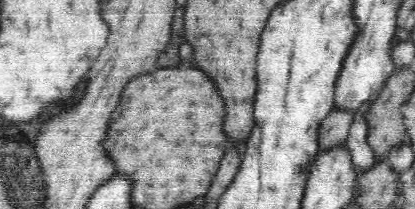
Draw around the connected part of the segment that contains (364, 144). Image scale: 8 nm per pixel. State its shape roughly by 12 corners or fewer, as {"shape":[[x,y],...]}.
{"shape":[[357,112],[346,147],[353,165],[371,172],[379,161],[368,145],[366,115]]}

